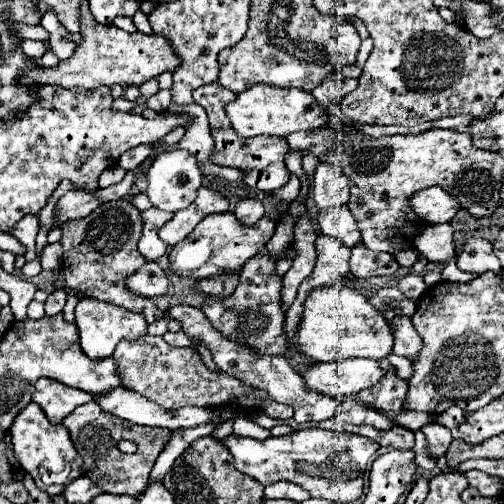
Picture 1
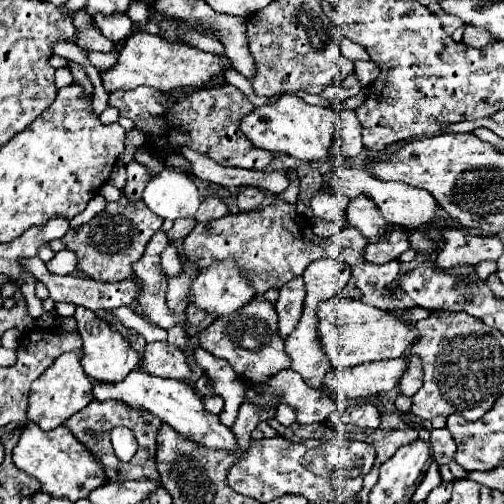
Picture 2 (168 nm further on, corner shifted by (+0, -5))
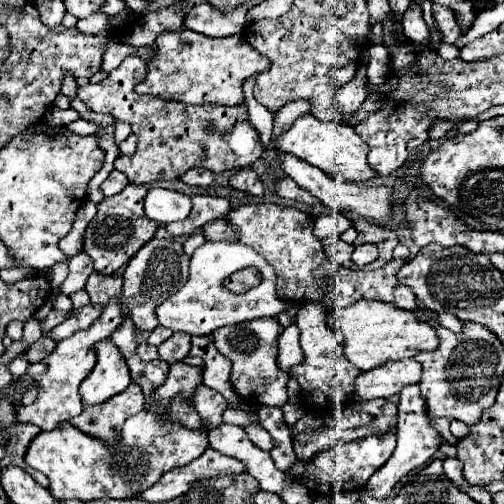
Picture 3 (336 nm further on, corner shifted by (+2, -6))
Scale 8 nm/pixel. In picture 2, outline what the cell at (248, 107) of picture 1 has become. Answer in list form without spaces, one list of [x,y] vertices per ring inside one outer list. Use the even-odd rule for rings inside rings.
[[[279,95],[279,99],[265,103],[261,107],[255,107],[251,113],[247,113],[241,121],[239,121],[239,131],[255,145],[261,149],[269,149],[275,153],[287,153],[293,155],[297,159],[305,159],[305,161],[329,161],[335,159],[331,157],[331,145],[335,139],[335,127],[337,127],[337,113],[331,107],[313,107],[307,105],[301,97],[297,95]]]

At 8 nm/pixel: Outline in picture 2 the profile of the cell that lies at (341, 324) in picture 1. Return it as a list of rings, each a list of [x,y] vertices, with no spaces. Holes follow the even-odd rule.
[[[337,295],[317,307],[317,331],[323,353],[335,369],[355,367],[369,361],[385,361],[403,357],[407,347],[415,341],[415,331],[409,329],[395,313],[365,305],[361,301]]]

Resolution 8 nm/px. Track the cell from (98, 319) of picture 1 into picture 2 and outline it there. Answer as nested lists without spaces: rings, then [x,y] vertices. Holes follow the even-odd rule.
[[[77,307],[75,321],[77,321],[77,329],[79,329],[81,337],[83,337],[81,365],[83,365],[83,371],[87,373],[89,379],[115,383],[115,381],[121,381],[123,377],[127,377],[127,373],[137,367],[139,353],[131,347],[127,337],[123,337],[119,331],[115,331],[107,321],[99,319],[91,309]]]

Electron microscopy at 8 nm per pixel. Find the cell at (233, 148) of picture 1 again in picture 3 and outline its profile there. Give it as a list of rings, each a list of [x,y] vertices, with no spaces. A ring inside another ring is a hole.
[[[125,58],[121,66],[99,84],[79,86],[77,98],[93,112],[107,112],[117,120],[133,126],[137,134],[137,150],[133,156],[119,156],[115,170],[123,172],[133,184],[149,184],[155,180],[173,180],[191,168],[207,168],[209,172],[239,170],[251,166],[261,154],[263,146],[259,132],[249,122],[247,106],[219,106],[219,104],[181,104],[159,98],[145,98],[133,88],[145,80],[147,64],[141,58]]]

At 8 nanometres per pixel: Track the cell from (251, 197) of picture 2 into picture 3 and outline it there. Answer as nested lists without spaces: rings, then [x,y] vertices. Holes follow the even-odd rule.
[[[241,168],[237,170],[231,178],[229,178],[229,184],[241,192],[247,192],[247,194],[253,194],[253,196],[263,196],[265,188],[263,188],[263,182],[259,180],[259,176],[255,174],[255,170],[251,168]]]

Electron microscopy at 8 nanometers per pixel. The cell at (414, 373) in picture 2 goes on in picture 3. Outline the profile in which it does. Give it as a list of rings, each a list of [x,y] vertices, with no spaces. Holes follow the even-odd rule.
[[[407,386],[405,390],[401,390],[399,394],[399,414],[397,414],[397,448],[393,452],[393,458],[389,458],[389,462],[385,466],[381,466],[381,470],[377,470],[377,474],[373,474],[373,478],[369,478],[367,488],[373,496],[387,500],[387,496],[391,494],[393,486],[411,470],[415,470],[417,466],[423,466],[429,458],[433,458],[439,450],[439,446],[443,444],[441,434],[433,428],[431,418],[427,416],[427,404],[419,394],[419,386]]]

